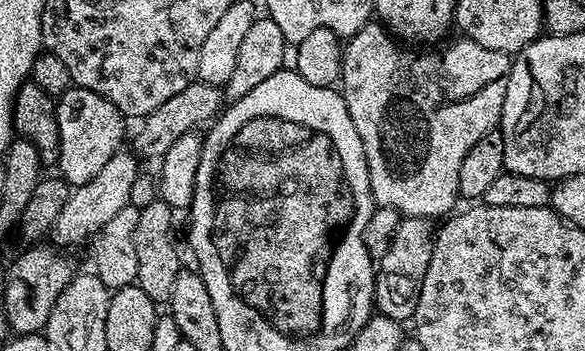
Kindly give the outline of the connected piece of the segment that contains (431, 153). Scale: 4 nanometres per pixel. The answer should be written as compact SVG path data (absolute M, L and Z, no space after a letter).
M370 20L364 28L359 32L355 32L353 37L348 39L343 46L339 90L345 100L345 113L351 116L353 130L359 132L362 154L367 160L367 168L369 169L373 201L377 206L395 208L406 218L437 220L448 215L454 209L452 206L459 202L461 198L461 193L459 192L459 168L462 167L467 152L471 152L474 144L483 136L487 136L487 132L498 129L501 120L503 100L507 96L507 80L513 67L510 55L495 52L491 48L483 48L483 44L475 44L467 37L462 37L460 41L451 43L446 50L441 50L438 54L416 54L413 51L416 49L394 40L390 31L386 30L380 21Z

